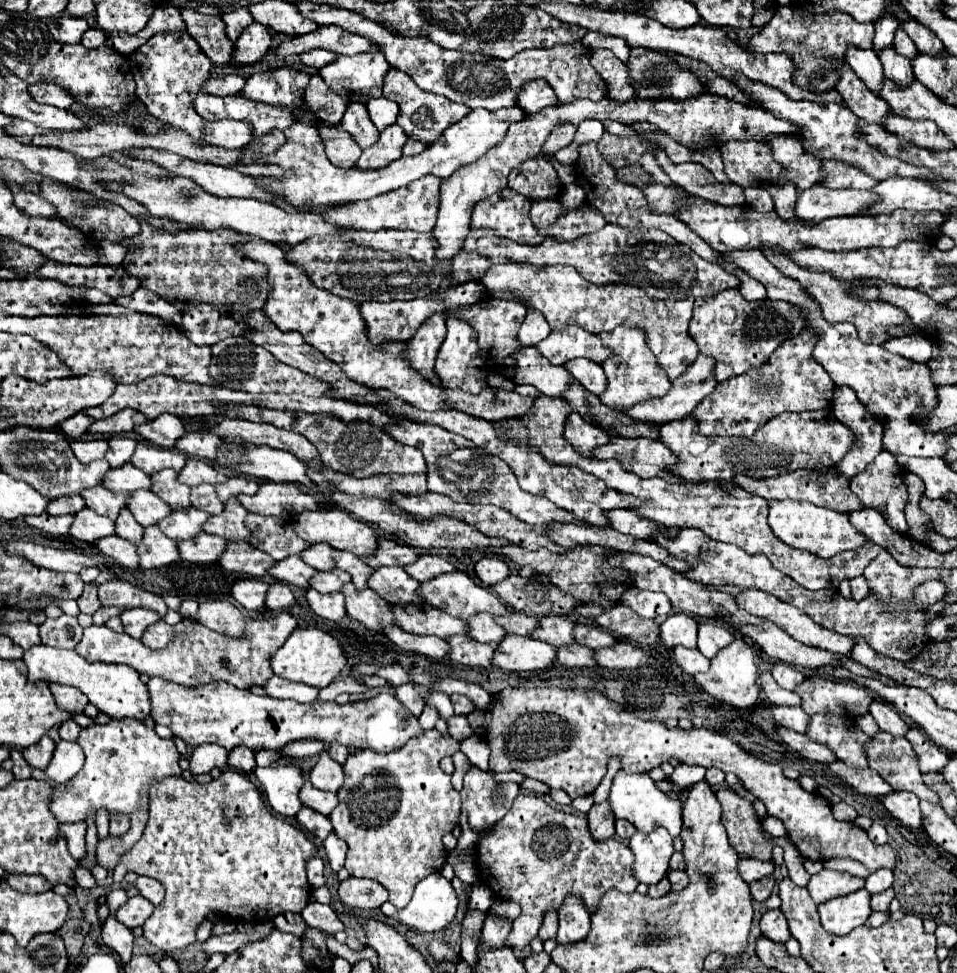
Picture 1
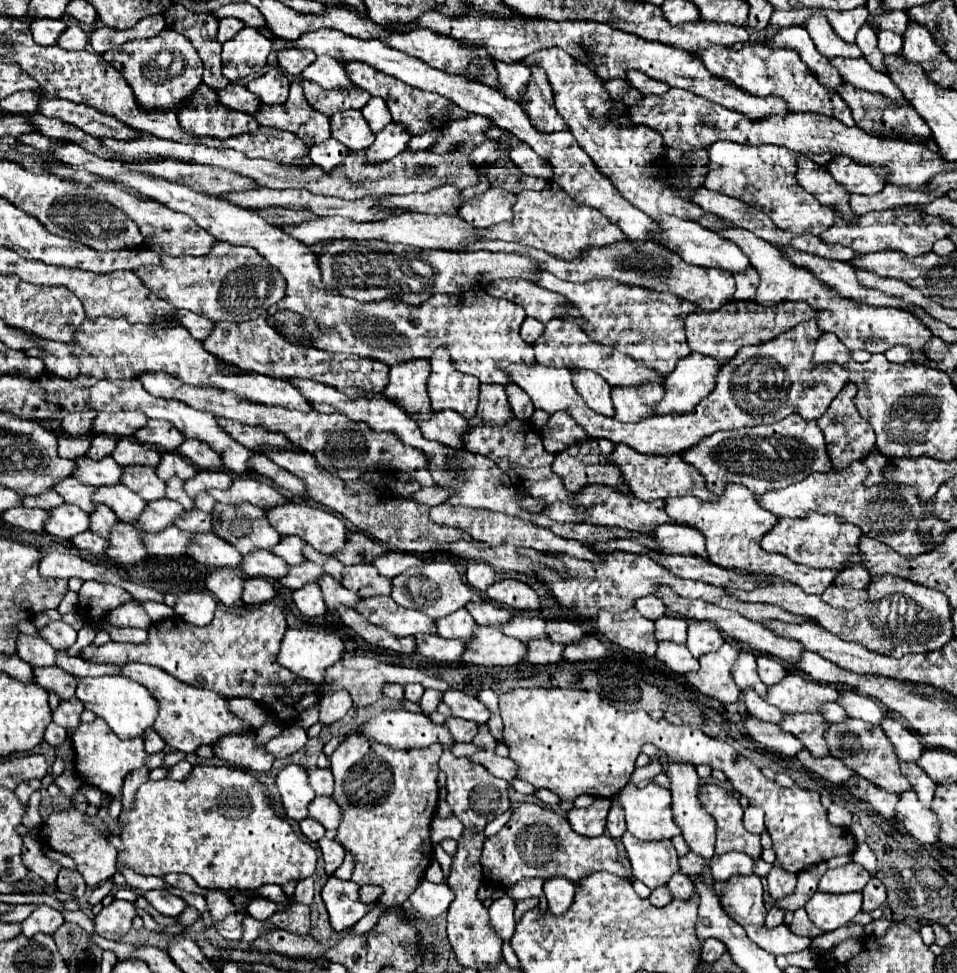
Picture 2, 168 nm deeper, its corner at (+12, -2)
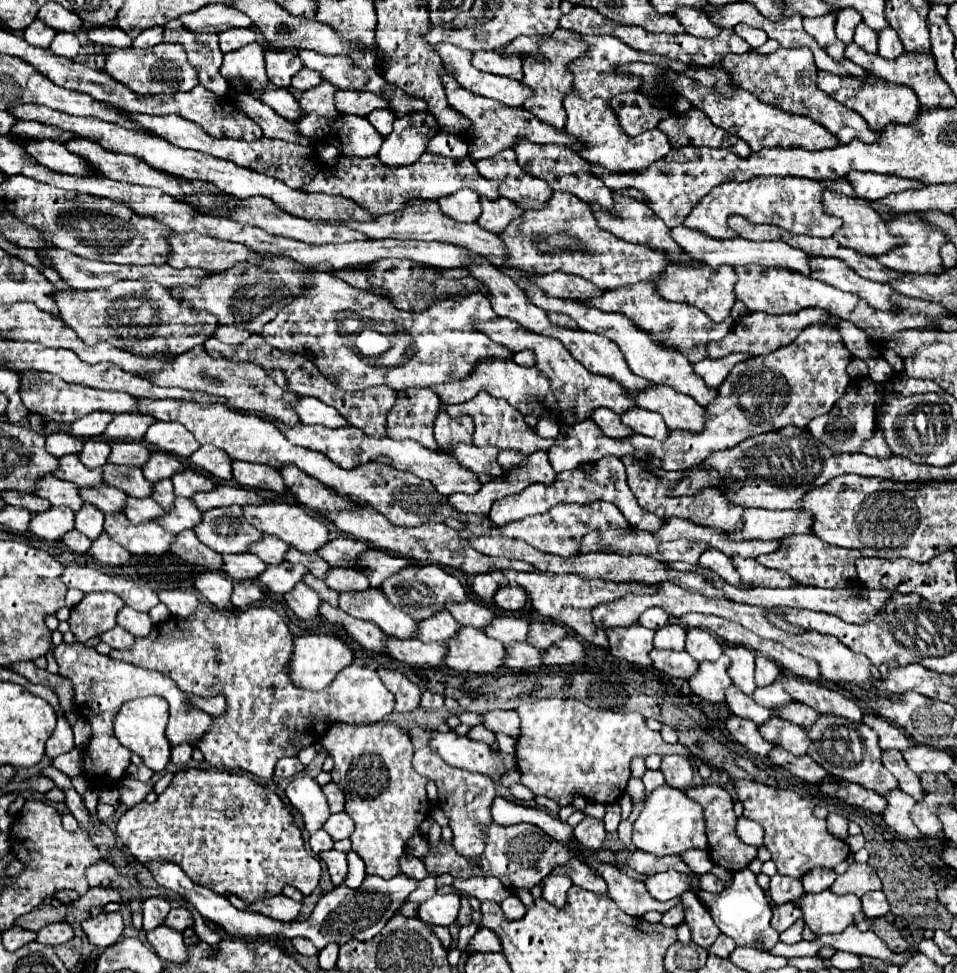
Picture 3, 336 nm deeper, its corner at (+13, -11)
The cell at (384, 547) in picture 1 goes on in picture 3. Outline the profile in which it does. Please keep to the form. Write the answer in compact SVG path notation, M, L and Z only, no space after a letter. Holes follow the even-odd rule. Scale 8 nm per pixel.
M347 534L333 536L333 542L329 546L323 546L317 550L317 554L329 562L329 566L341 566L341 568L353 568L357 562L357 556L367 552L369 546L363 540L355 540Z

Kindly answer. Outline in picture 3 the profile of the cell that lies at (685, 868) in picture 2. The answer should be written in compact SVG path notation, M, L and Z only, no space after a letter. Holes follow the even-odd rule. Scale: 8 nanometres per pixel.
M711 872L699 876L699 886L701 886L701 890L707 890L707 892L721 892L725 888L725 884L721 880L717 880Z

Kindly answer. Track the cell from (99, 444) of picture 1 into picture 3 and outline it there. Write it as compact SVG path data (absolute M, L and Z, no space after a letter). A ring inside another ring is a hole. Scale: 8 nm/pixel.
M57 432L57 434L47 436L47 450L55 458L61 458L65 454L79 454L83 450L83 440L63 434L63 432Z

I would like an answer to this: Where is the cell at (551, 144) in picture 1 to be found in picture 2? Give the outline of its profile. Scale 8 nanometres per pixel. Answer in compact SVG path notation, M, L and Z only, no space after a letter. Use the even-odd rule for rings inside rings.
M532 69L532 77L526 85L526 101L520 101L522 109L526 109L526 115L530 117L532 125L540 133L554 133L554 131L566 131L566 123L556 111L554 97L550 83L546 81L546 73L542 69Z

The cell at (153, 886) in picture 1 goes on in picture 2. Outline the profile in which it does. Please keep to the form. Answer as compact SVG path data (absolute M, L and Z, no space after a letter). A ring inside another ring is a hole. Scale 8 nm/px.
M152 889L152 891L144 891L142 895L144 895L144 899L146 899L146 901L148 901L152 907L156 907L160 913L170 915L170 917L180 915L180 913L186 909L184 899L180 899L180 897L172 895L172 893L168 893L168 891L164 891L164 889Z

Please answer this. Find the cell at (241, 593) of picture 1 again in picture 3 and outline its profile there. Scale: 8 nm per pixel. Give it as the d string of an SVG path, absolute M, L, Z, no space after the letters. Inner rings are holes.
M203 572L195 580L195 588L219 610L225 610L231 606L231 594L233 594L233 580L227 578L221 572Z

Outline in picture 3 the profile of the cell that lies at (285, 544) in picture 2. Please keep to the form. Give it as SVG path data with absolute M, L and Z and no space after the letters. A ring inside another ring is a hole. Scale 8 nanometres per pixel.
M265 536L261 542L257 542L257 546L253 546L255 556L259 556L265 564L281 564L285 562L285 554L289 550L289 544L273 538L273 536Z

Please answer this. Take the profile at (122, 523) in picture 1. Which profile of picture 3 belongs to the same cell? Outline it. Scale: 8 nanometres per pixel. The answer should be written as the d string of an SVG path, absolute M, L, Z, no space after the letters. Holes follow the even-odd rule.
M83 504L83 508L75 514L75 528L89 536L91 540L97 540L99 534L103 532L103 514L95 506Z

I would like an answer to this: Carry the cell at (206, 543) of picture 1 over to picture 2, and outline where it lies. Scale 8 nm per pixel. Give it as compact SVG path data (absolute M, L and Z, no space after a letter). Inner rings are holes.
M132 523L142 533L142 543L146 545L150 555L162 555L162 557L180 557L186 553L186 547L190 545L192 533L178 529L176 525L170 525L170 529L164 529L164 533L146 533L138 523Z

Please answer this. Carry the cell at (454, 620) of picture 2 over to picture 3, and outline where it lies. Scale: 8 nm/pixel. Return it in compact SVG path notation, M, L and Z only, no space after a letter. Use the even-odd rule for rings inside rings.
M443 610L441 614L435 614L433 618L427 618L427 620L419 622L417 638L421 642L447 644L459 630L461 630L461 624L457 624L455 618L447 610Z

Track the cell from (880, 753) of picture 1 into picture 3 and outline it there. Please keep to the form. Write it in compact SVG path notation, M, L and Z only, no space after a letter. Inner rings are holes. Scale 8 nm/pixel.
M821 714L821 718L817 720L817 726L807 728L807 734L809 734L809 738L813 738L813 750L809 750L809 756L819 766L829 770L831 776L843 778L847 782L857 782L857 784L865 786L867 790L873 790L881 796L899 788L893 774L883 766L883 762L881 762L883 750L879 746L877 734L867 724L855 724L841 716Z

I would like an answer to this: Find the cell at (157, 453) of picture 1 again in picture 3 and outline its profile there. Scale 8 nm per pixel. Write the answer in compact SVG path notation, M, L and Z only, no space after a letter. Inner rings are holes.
M115 442L111 444L111 464L125 464L125 466L139 466L143 468L149 460L151 450L143 442Z

